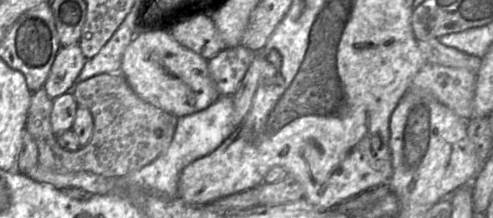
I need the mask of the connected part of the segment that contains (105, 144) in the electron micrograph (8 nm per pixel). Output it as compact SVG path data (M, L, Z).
M104 73L81 81L72 89L79 106L89 109L94 129L87 145L68 151L59 146L51 126L53 100L44 87L31 94L26 131L38 146L38 164L56 172L87 171L105 177L124 177L154 161L169 147L177 117L142 100L120 73Z

